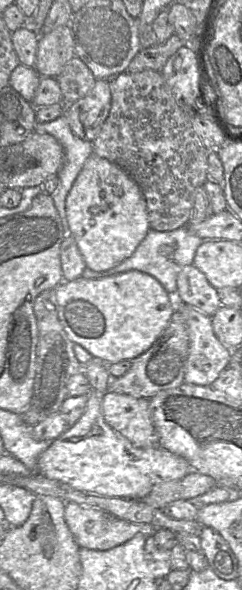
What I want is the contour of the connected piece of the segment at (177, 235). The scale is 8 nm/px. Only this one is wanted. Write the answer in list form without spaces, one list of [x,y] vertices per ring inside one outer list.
[[[183,226],[173,231],[157,231],[150,229],[129,258],[103,272],[96,272],[86,267],[82,273],[82,277],[86,279],[99,279],[130,270],[138,270],[153,276],[169,294],[175,295],[179,272],[185,266],[193,264],[197,248],[203,241],[203,239],[190,230],[189,226]]]

